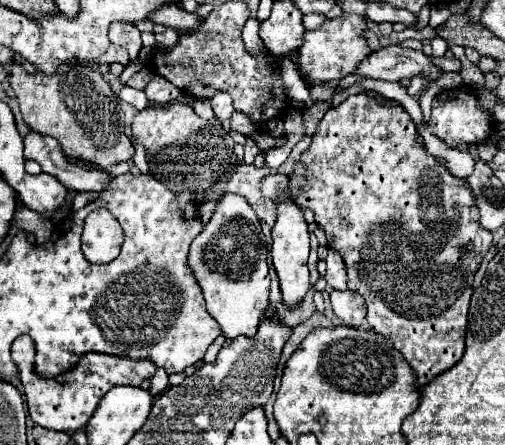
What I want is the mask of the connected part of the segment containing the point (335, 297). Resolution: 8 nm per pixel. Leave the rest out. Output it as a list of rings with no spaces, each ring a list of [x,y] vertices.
[[[346,289],[346,291],[332,291],[330,293],[330,299],[332,299],[332,309],[334,313],[350,327],[360,327],[366,319],[366,303],[364,299]]]

